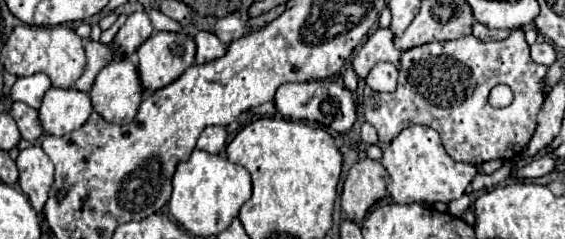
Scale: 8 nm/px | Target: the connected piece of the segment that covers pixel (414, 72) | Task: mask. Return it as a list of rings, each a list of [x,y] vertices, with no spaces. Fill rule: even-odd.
[[[521,29],[511,31],[511,35],[503,41],[483,43],[473,35],[455,39],[455,41],[435,41],[421,47],[413,47],[401,55],[399,61],[399,85],[395,93],[375,93],[365,105],[365,121],[371,123],[379,133],[379,143],[391,143],[405,127],[411,125],[427,125],[433,127],[445,145],[445,151],[451,159],[471,165],[481,165],[491,159],[513,159],[519,155],[537,127],[537,113],[545,101],[543,93],[543,77],[547,73],[545,65],[537,65],[529,57],[529,45]],[[495,85],[509,85],[513,89],[515,101],[505,109],[495,109],[489,105],[487,95]]]

